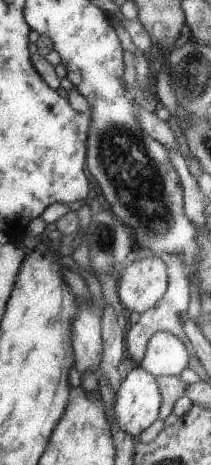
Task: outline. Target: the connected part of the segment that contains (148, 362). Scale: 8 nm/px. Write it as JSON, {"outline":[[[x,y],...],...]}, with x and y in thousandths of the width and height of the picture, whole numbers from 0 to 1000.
{"outline":[[[744,710],[701,733],[664,789],[716,806],[839,809],[886,789],[896,759],[872,733],[782,710]]]}

